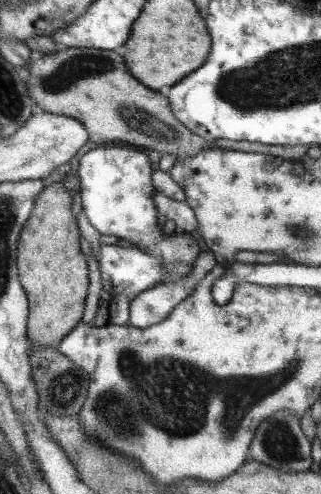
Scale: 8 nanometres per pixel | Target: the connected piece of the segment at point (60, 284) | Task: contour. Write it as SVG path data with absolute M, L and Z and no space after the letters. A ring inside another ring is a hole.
M60 182L45 185L35 198L33 209L21 228L16 245L16 268L18 280L28 301L28 318L26 319L26 337L32 345L57 348L58 343L78 323L84 311L84 299L87 291L86 258L79 250L79 230L76 219L71 214L71 192L63 188Z

